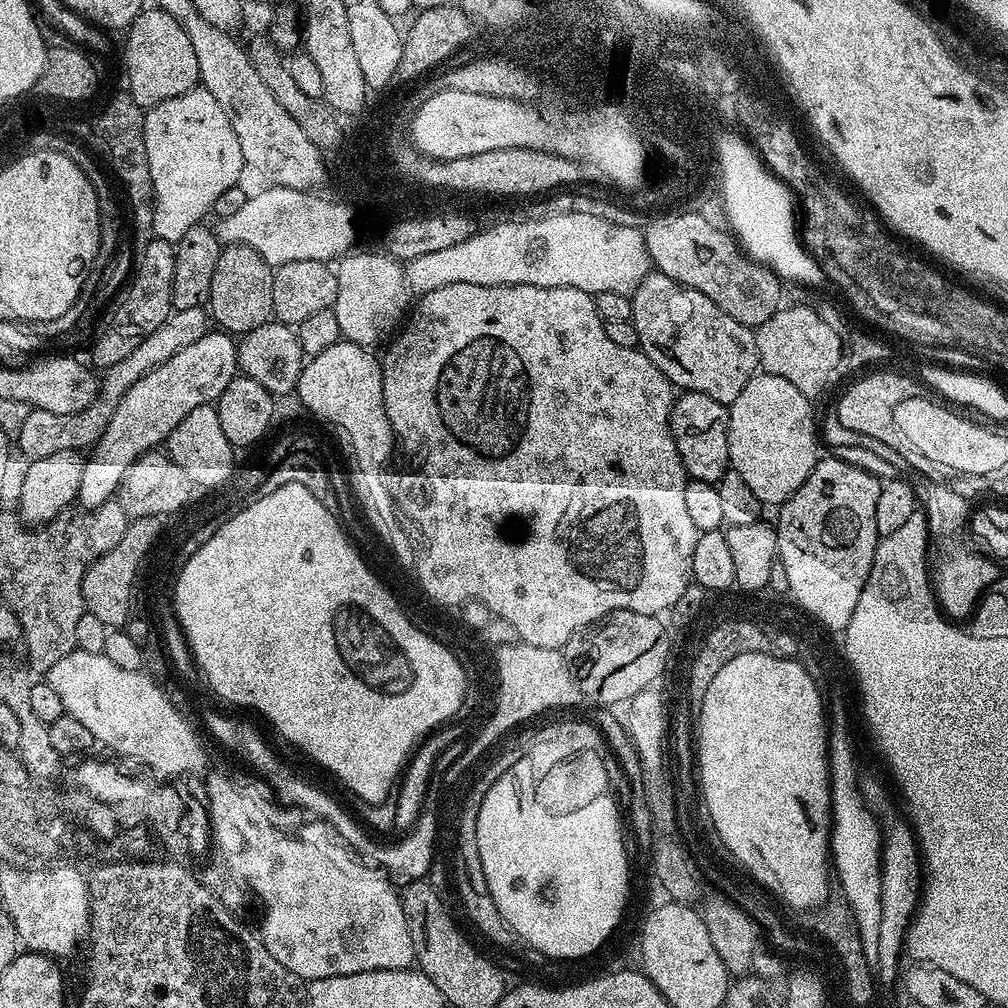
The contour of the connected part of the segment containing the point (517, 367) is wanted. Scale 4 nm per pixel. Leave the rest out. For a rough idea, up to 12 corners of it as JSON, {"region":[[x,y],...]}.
{"region":[[454,282],[382,356],[420,577],[563,649],[701,533],[674,386],[586,290]]}

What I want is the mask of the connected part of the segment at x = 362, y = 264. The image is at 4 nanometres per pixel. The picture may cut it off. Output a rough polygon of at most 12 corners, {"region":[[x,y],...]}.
{"region":[[385,253],[337,263],[340,335],[372,348],[409,309],[407,271]]}

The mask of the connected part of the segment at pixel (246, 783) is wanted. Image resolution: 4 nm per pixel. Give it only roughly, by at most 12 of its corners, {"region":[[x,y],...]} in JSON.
{"region":[[209,775],[211,835],[305,982],[411,969],[389,873],[275,828],[260,777]]}

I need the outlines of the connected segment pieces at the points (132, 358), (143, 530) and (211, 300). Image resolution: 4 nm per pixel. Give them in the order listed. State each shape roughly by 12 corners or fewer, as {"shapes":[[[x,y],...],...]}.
{"shapes":[[[203,307],[174,310],[106,369],[86,410],[29,411],[18,433],[33,461],[91,449],[118,402],[152,368],[209,330]],[[156,520],[134,522],[82,578],[86,611],[110,630],[128,610]],[[248,245],[221,247],[210,316],[229,334],[273,319],[274,268]]]}

